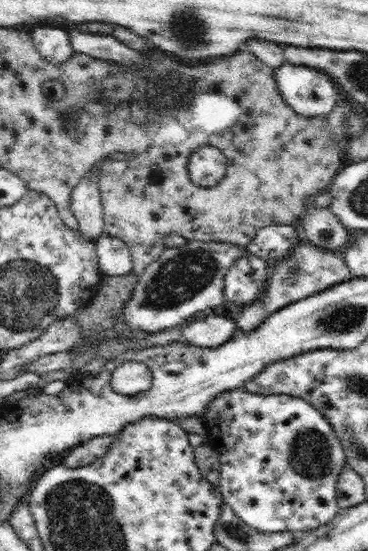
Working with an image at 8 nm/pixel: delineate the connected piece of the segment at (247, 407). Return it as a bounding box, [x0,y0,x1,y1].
[201,389,346,533]

